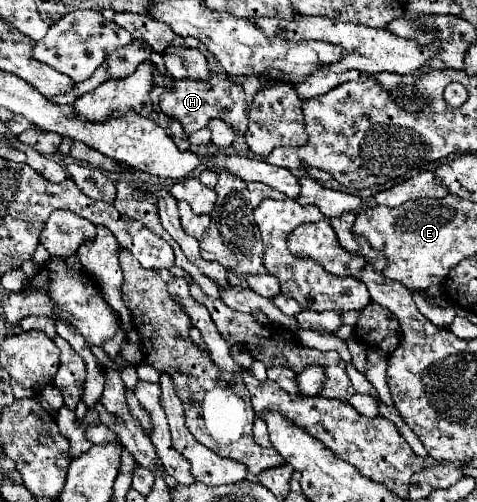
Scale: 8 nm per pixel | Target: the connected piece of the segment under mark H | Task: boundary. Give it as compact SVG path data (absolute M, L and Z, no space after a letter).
M211 73L207 79L175 79L171 89L165 89L159 97L159 107L167 117L177 117L185 129L185 133L199 131L207 127L211 119L225 121L235 131L233 149L239 155L245 155L249 151L245 143L247 133L247 99L241 83L231 81L231 75L227 73Z

